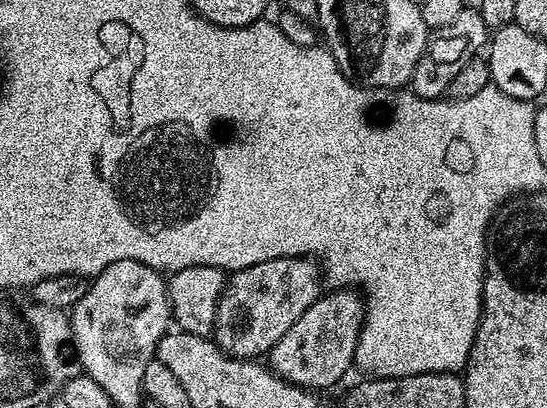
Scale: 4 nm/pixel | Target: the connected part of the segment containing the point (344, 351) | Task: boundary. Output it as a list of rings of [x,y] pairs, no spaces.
[[[337,288],[322,293],[320,298],[291,324],[291,328],[274,344],[267,355],[274,374],[293,386],[322,392],[329,390],[354,365],[361,323],[365,321],[365,303],[360,293],[349,288]]]

